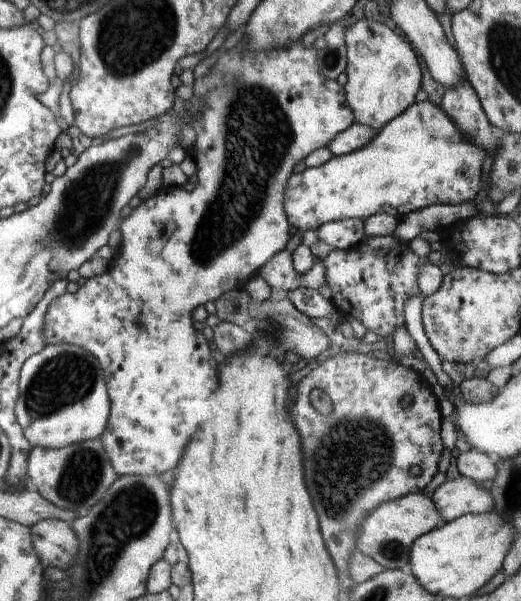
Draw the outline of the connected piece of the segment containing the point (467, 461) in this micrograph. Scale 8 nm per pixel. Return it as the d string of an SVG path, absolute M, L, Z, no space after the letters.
M467 447L464 452L457 452L457 467L462 476L479 484L494 479L497 474L496 460L472 447Z

